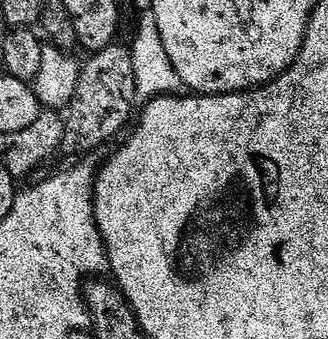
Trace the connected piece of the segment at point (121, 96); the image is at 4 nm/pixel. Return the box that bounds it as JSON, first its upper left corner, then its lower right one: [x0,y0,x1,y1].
[62,44,137,156]

